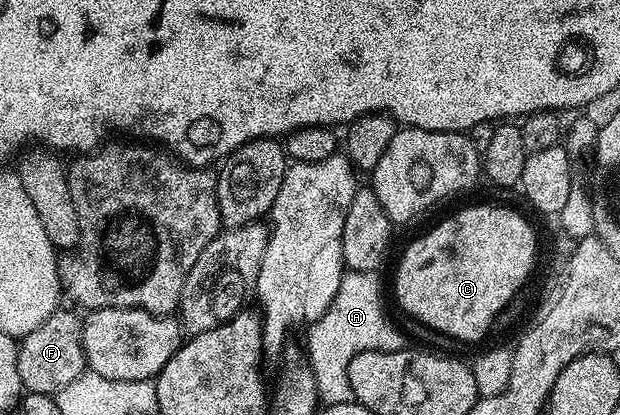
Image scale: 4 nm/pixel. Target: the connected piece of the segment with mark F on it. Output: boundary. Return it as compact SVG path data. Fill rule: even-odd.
M65 309L54 311L52 317L48 317L48 321L44 321L44 325L40 325L40 329L32 329L32 333L25 335L18 343L20 381L29 394L53 397L58 394L60 389L64 389L64 385L76 381L76 377L80 377L87 370L86 354L82 344L82 319L80 315L77 315L79 312L74 311L65 311Z

